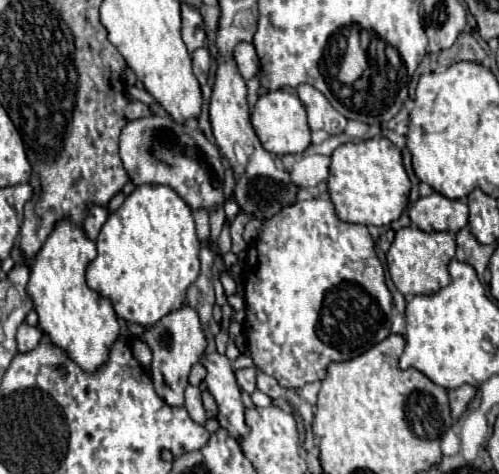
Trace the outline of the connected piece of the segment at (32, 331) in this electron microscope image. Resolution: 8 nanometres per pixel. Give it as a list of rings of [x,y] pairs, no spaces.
[[[23,323],[17,329],[17,351],[19,353],[29,353],[33,351],[43,339],[43,333],[37,327],[29,327],[27,323]]]

